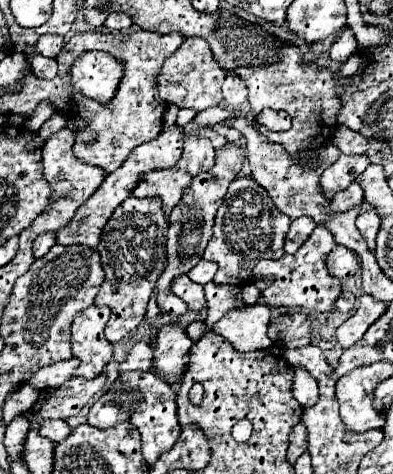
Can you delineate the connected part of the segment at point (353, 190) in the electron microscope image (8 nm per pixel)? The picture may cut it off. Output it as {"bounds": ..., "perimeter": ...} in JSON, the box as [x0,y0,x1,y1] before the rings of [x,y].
{"bounds":[331,182,363,212],"perimeter":[[[351,182],[351,186],[347,190],[341,190],[339,194],[335,194],[335,198],[331,200],[331,210],[345,212],[347,208],[361,204],[361,202],[363,202],[363,190],[357,182]]]}

